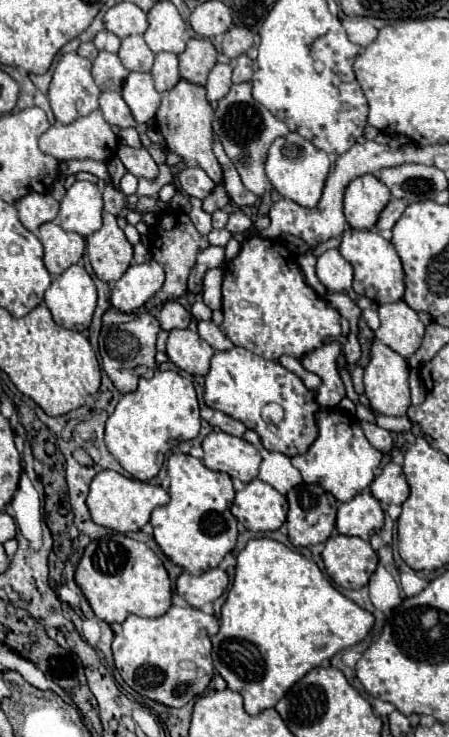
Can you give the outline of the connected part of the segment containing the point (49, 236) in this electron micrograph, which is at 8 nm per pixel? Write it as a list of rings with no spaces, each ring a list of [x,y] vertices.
[[[45,222],[37,238],[45,248],[45,268],[51,276],[61,276],[69,266],[77,264],[85,252],[85,240],[77,232],[67,232],[55,222]]]

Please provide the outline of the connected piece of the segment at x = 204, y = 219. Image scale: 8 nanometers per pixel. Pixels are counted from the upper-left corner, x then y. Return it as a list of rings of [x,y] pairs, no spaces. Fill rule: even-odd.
[[[193,198],[191,204],[193,204],[193,208],[191,208],[191,212],[189,212],[189,218],[193,220],[195,228],[197,228],[201,234],[209,234],[209,232],[211,232],[211,216],[201,210],[201,202],[199,202],[199,200]]]

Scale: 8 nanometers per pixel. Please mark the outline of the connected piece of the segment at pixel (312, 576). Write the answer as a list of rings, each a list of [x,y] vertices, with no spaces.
[[[251,538],[237,556],[235,580],[221,610],[221,628],[211,636],[213,666],[229,688],[243,696],[245,712],[259,714],[273,708],[311,668],[321,666],[323,660],[365,640],[373,624],[375,616],[345,598],[313,560],[271,538]]]

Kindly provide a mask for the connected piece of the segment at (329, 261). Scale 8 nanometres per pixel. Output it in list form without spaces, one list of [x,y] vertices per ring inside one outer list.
[[[325,250],[317,258],[317,276],[331,292],[345,292],[353,282],[353,266],[339,254],[339,250]]]

